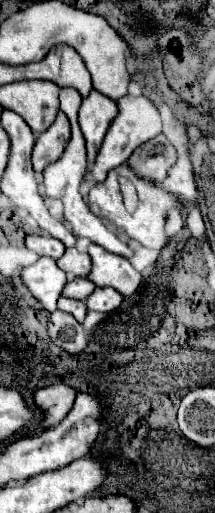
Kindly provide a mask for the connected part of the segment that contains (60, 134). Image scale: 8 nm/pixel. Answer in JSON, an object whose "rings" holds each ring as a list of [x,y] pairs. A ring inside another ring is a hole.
{"rings":[[[60,112],[56,122],[46,132],[36,136],[36,144],[32,150],[32,164],[34,164],[36,174],[42,174],[42,170],[50,162],[54,162],[54,160],[58,160],[58,156],[62,156],[68,136],[70,136],[70,124],[68,124],[68,118]]]}

